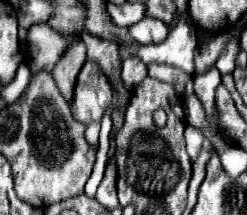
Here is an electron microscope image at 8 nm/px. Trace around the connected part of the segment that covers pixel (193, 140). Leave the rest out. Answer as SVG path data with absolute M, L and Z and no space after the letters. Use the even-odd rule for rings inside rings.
M188 126L184 134L186 134L186 144L188 144L188 154L190 154L192 162L196 162L196 158L198 158L198 152L200 152L200 148L202 148L202 142L204 142L204 136L202 136L198 130L194 130L192 126Z

